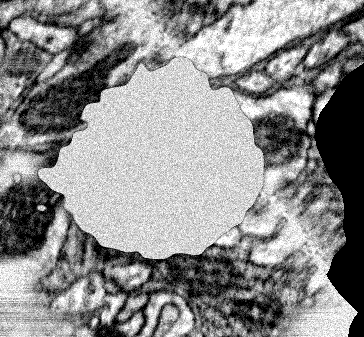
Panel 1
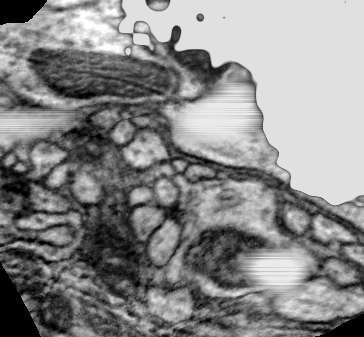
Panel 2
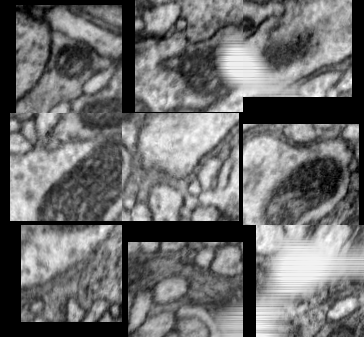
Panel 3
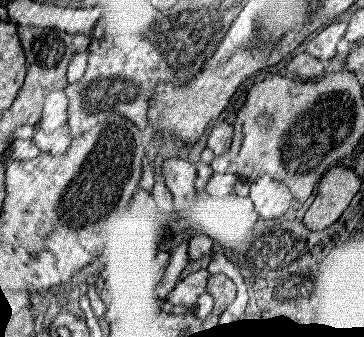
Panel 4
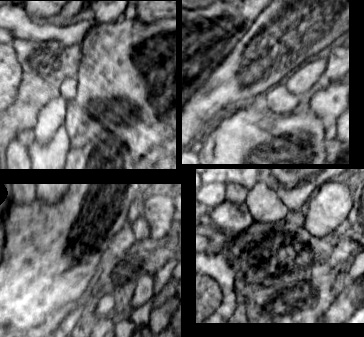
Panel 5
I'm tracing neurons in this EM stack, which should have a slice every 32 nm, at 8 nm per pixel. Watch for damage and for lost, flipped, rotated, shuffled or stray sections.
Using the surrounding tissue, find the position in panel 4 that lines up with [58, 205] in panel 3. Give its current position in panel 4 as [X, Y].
[70, 203]

